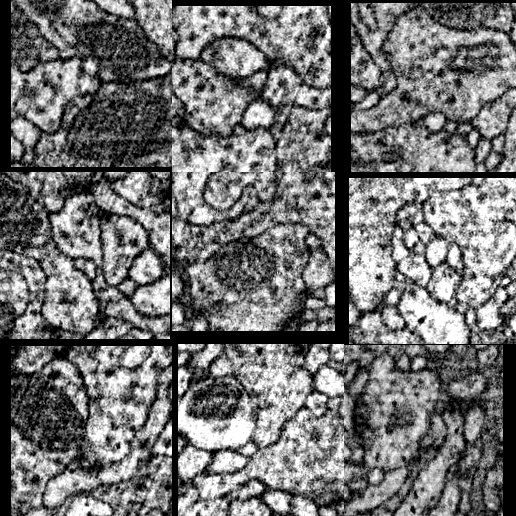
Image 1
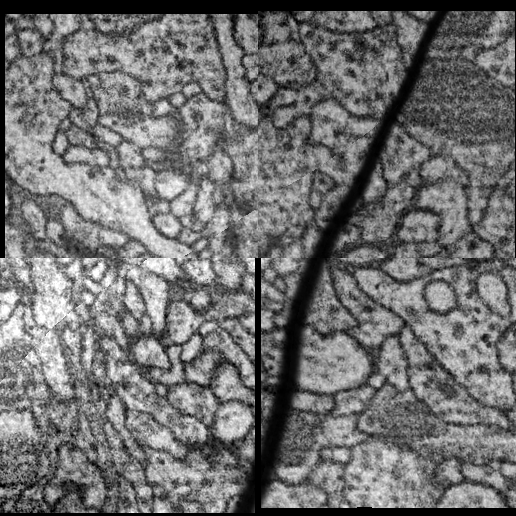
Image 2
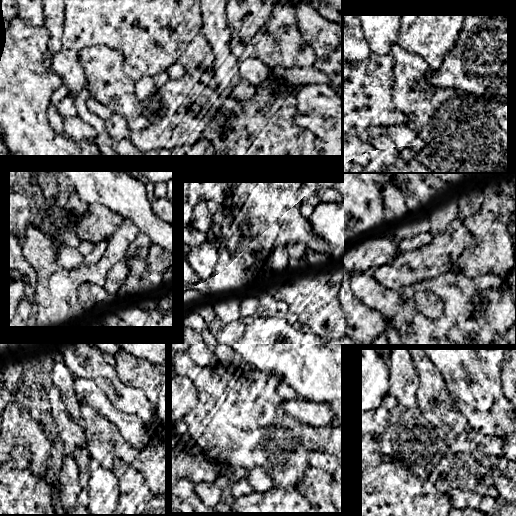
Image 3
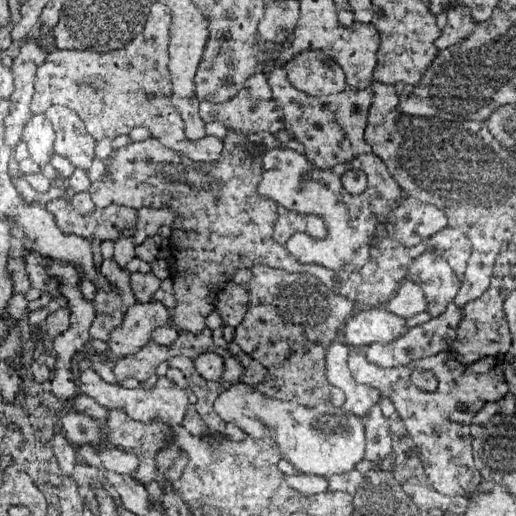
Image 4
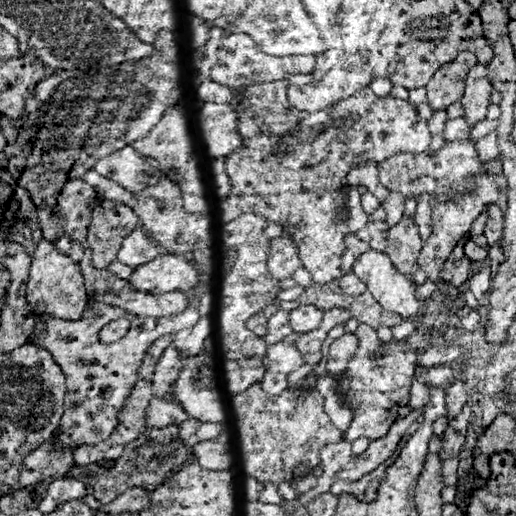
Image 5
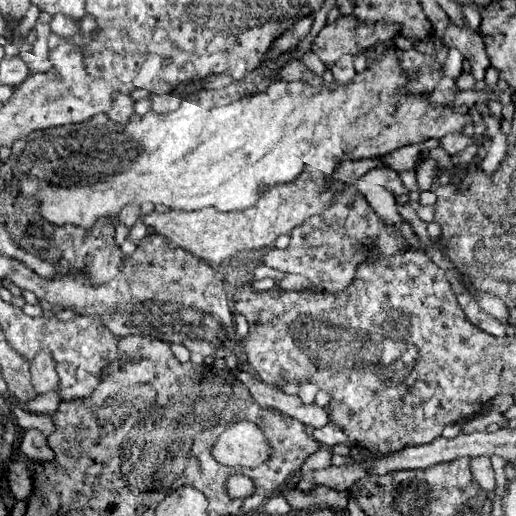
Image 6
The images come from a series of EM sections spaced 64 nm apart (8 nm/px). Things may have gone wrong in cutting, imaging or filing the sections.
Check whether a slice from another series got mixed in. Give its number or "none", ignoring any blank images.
6

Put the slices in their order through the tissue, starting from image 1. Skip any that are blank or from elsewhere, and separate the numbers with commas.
1, 5, 4, 3, 2

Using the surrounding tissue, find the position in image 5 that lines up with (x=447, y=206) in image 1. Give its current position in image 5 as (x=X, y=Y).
(x=405, y=171)

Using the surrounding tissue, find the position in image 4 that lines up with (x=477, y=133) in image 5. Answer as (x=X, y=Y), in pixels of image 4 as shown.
(x=42, y=187)

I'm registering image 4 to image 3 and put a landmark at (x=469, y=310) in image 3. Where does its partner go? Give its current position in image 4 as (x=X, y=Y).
(x=462, y=384)

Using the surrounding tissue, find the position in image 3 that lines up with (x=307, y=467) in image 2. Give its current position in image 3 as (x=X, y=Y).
(x=298, y=479)

